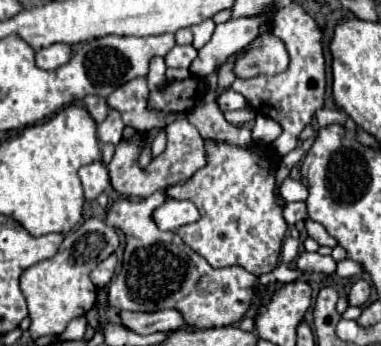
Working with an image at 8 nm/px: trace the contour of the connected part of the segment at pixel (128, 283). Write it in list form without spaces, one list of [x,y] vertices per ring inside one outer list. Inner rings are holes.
[[[156,192],[156,194],[152,194],[152,196],[148,196],[148,198],[140,200],[140,202],[130,202],[130,200],[126,200],[126,198],[120,198],[120,200],[116,200],[116,202],[112,204],[112,208],[110,208],[108,216],[106,216],[106,224],[108,224],[108,226],[116,226],[116,228],[122,230],[124,234],[128,234],[128,238],[126,238],[126,248],[124,248],[122,272],[120,272],[120,274],[110,282],[110,286],[108,286],[108,302],[110,302],[114,308],[118,308],[118,310],[132,310],[132,312],[158,312],[158,310],[174,308],[174,310],[178,310],[178,312],[184,316],[184,322],[188,322],[188,326],[192,326],[192,328],[196,328],[196,330],[198,330],[198,328],[220,328],[220,326],[230,326],[230,324],[234,324],[234,322],[240,322],[242,316],[248,312],[248,308],[250,308],[254,296],[256,296],[260,290],[264,290],[264,286],[258,284],[258,278],[256,278],[254,274],[242,270],[242,266],[228,266],[228,268],[218,268],[218,270],[212,268],[202,256],[198,256],[192,248],[188,248],[176,232],[162,232],[162,230],[158,230],[158,226],[156,226],[154,220],[152,220],[152,212],[154,212],[156,206],[164,204],[164,200],[166,200],[164,192]]]

